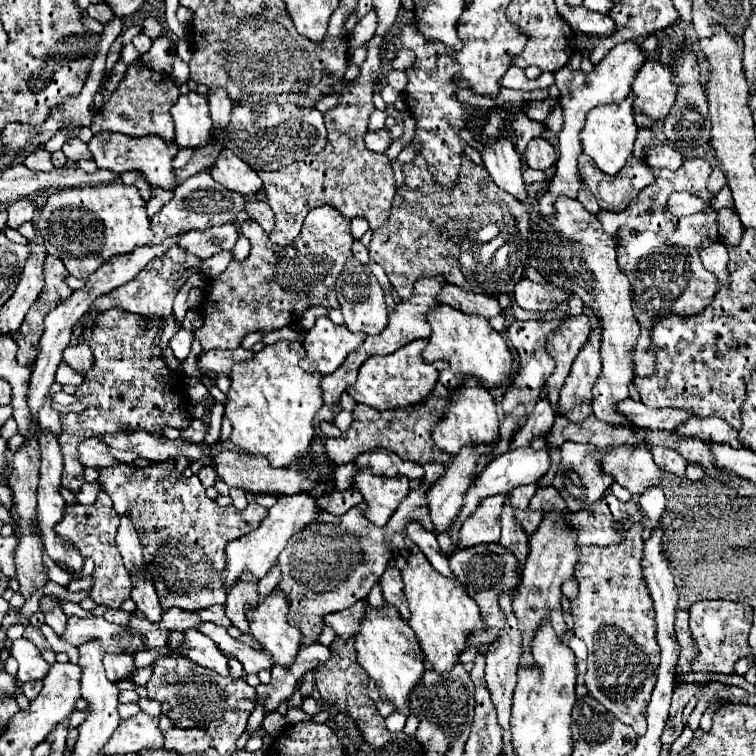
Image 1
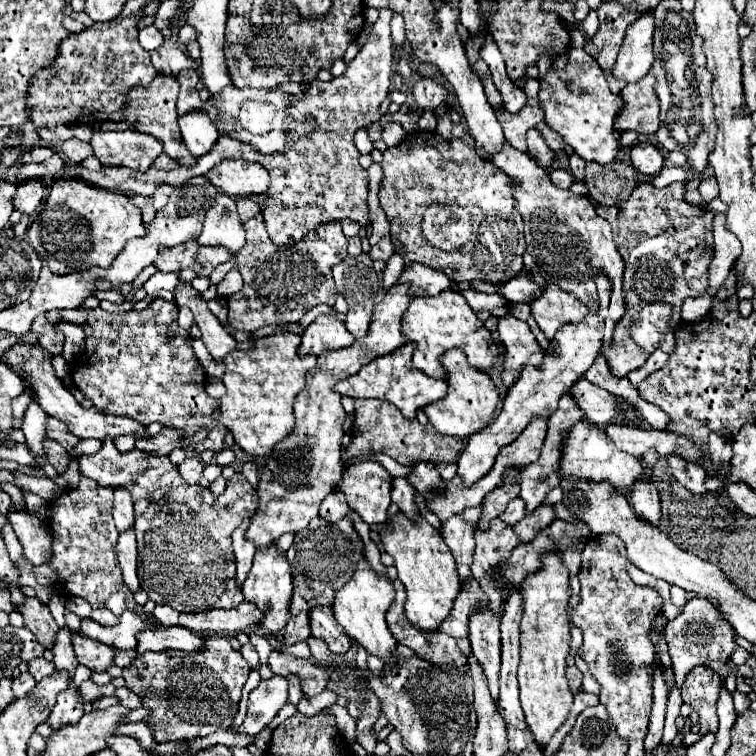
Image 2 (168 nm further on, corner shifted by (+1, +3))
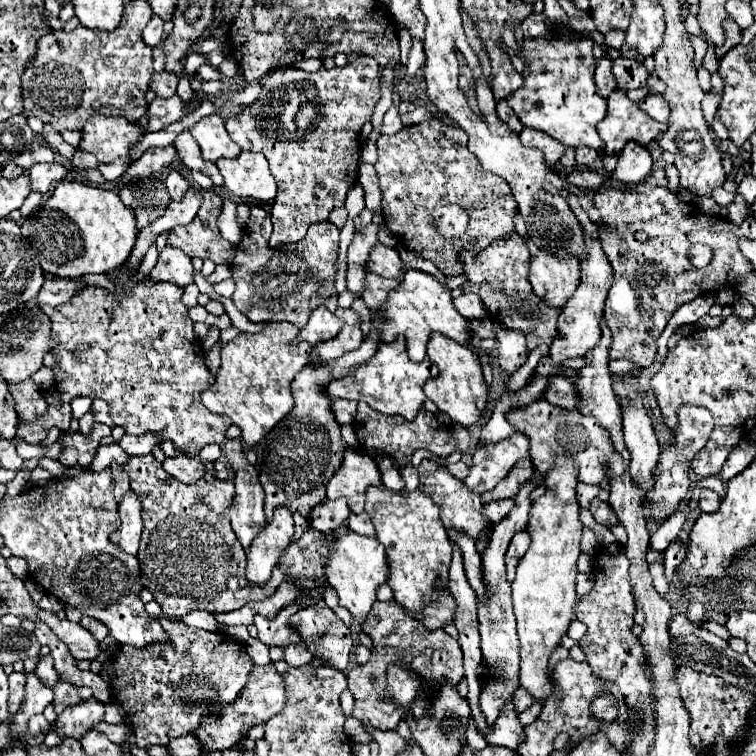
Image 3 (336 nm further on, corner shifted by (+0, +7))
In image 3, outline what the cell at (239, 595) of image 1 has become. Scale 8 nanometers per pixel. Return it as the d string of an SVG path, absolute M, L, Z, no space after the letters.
M238 438L234 440L228 440L224 444L224 456L228 460L228 466L232 468L234 472L234 484L236 484L236 494L232 498L232 504L230 504L230 510L228 510L228 516L230 516L230 522L232 522L232 528L238 536L238 540L242 542L244 550L250 548L250 542L254 540L254 536L258 534L258 530L264 526L266 522L266 516L264 516L264 494L262 494L262 486L258 482L258 472L256 468L246 460L246 454L242 450L242 442Z

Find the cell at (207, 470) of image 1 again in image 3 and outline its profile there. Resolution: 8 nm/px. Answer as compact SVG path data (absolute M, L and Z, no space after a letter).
M176 454L172 458L166 458L162 466L170 476L174 476L184 484L194 484L206 472L204 462L198 456L186 456L186 454Z

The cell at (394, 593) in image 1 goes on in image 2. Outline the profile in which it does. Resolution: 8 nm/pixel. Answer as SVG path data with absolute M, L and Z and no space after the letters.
M391 580L393 588L395 588L395 602L391 604L391 608L387 610L387 624L391 634L397 638L399 644L409 646L419 658L435 662L435 664L453 664L457 668L467 664L467 658L461 654L461 650L457 648L455 638L443 634L443 632L433 632L433 634L425 634L421 630L415 630L407 618L405 618L405 588L401 584L401 580Z

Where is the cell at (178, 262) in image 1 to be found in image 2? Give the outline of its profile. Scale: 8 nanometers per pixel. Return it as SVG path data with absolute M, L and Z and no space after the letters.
M189 240L179 246L161 250L155 266L161 272L181 272L189 268L197 276L211 276L213 268L227 262L229 256L231 252L225 248L201 248L195 240Z

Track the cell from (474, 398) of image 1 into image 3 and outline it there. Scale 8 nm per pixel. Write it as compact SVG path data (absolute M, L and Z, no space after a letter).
M430 334L430 346L426 354L438 366L438 376L424 384L424 394L438 406L438 410L446 412L452 422L460 426L474 426L480 420L488 398L488 386L482 376L480 360L472 350L458 346L458 342L442 334Z

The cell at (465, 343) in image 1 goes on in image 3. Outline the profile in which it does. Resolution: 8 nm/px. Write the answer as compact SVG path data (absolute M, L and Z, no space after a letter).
M408 270L404 274L404 280L390 290L388 300L384 306L380 306L370 322L378 320L378 328L382 330L382 342L390 342L398 338L400 334L406 338L406 348L408 356L414 362L420 362L426 358L426 344L430 338L430 332L440 332L458 344L466 344L470 340L470 330L468 330L468 320L460 316L460 312L452 304L452 290L444 286L438 278L432 274L426 274L422 270Z

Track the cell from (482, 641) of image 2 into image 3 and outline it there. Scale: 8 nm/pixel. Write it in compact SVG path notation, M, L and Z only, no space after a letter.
M448 530L450 540L460 548L462 562L466 570L466 578L470 586L476 590L478 598L484 596L484 582L482 582L482 556L476 552L474 538L466 538L466 534L454 534L454 530Z

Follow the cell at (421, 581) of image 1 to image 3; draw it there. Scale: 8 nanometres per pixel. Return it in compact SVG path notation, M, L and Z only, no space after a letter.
M370 486L366 490L366 512L372 518L372 524L376 528L376 538L382 542L388 558L388 586L394 592L394 598L406 606L408 610L420 610L422 606L430 604L434 582L440 580L444 586L448 584L448 566L452 558L452 542L446 534L446 528L442 526L442 520L438 516L438 506L430 502L430 498L422 496L420 490L414 492L392 492L386 490L386 486Z

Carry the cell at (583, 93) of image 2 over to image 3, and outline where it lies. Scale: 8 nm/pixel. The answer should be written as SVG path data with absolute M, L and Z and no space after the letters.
M550 26L540 38L524 36L522 42L516 42L516 46L520 48L520 58L528 68L528 74L524 76L522 86L508 94L506 102L526 128L542 130L564 146L576 148L584 144L590 148L600 148L602 140L596 132L596 124L606 114L606 100L596 92L594 86L594 40L564 40L566 34L568 30Z

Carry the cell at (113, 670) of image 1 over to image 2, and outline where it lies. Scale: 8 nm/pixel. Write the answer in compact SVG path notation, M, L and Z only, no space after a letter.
M73 632L73 650L75 650L79 664L87 666L89 670L105 672L109 666L115 664L115 650L111 646L85 638L77 632Z

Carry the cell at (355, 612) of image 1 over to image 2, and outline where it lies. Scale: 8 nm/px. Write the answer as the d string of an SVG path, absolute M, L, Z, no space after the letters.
M317 606L317 608L313 608L309 612L309 620L311 620L311 634L315 638L325 640L329 644L331 652L345 654L349 650L351 638L345 634L345 630L341 630L337 620L333 618L331 606Z

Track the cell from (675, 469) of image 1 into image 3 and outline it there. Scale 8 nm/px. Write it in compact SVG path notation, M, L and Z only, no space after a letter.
M702 490L702 496L700 496L700 510L706 512L706 514L710 514L710 512L718 510L718 506L720 506L718 494L712 492L712 490Z

